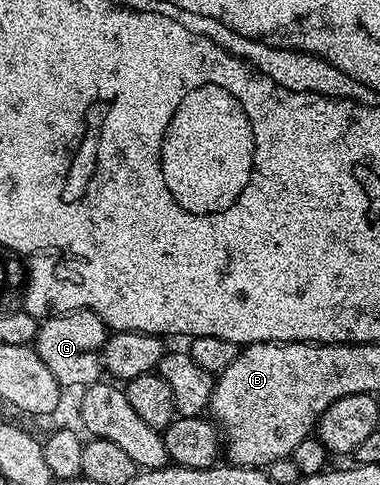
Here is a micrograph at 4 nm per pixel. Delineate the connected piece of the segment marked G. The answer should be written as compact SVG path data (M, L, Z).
M79 308L40 320L40 329L36 332L34 347L38 358L46 362L50 374L58 378L61 389L77 388L83 390L89 384L95 384L102 376L102 353L104 342L110 335L104 320L98 318L91 308Z

